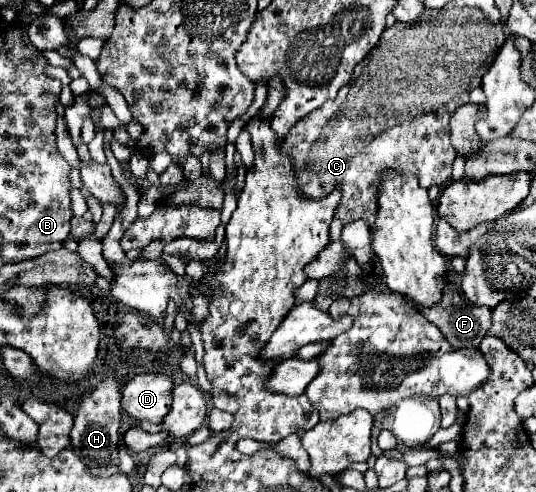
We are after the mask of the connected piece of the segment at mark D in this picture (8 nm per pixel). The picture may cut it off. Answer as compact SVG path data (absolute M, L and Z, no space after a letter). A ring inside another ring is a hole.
M166 374L134 376L122 390L122 408L134 420L160 424L172 406L174 382Z

